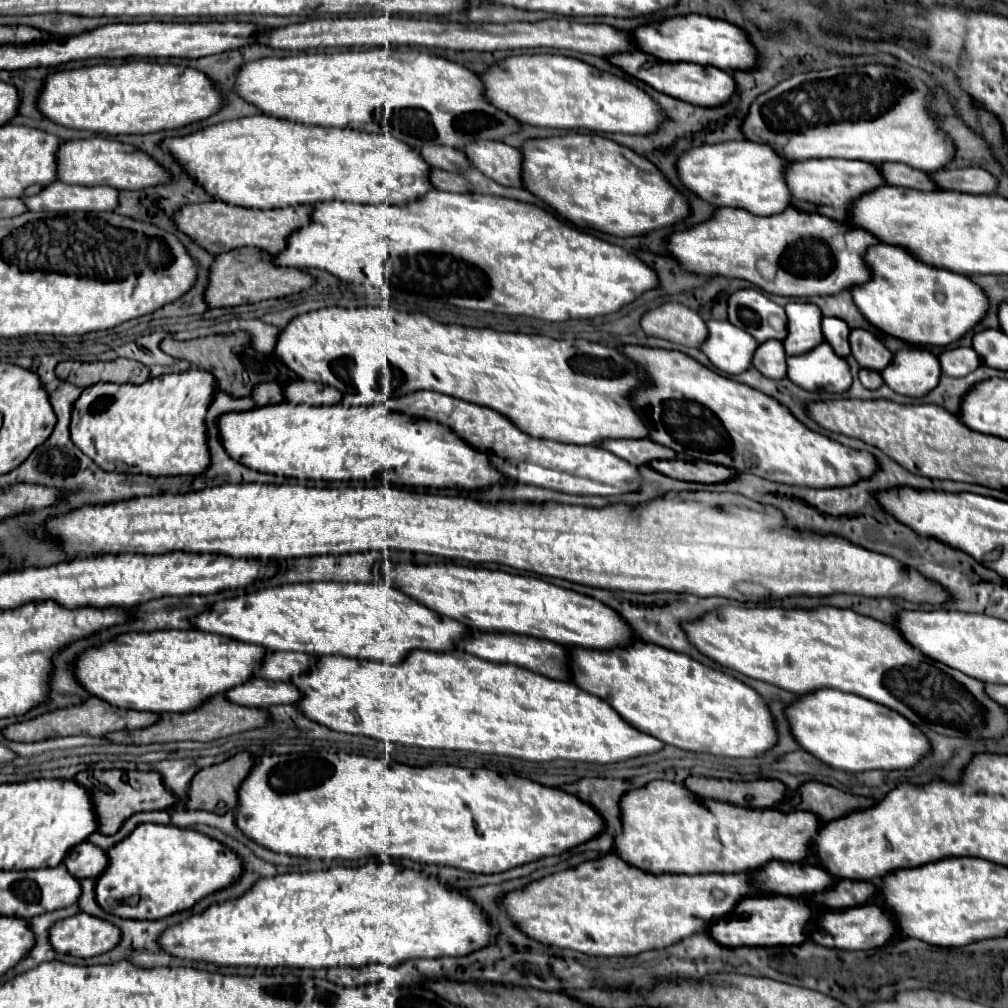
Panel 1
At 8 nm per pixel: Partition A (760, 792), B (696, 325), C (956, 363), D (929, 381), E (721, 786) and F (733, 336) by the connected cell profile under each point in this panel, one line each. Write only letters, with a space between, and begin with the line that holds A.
A E
B
C
D
F

